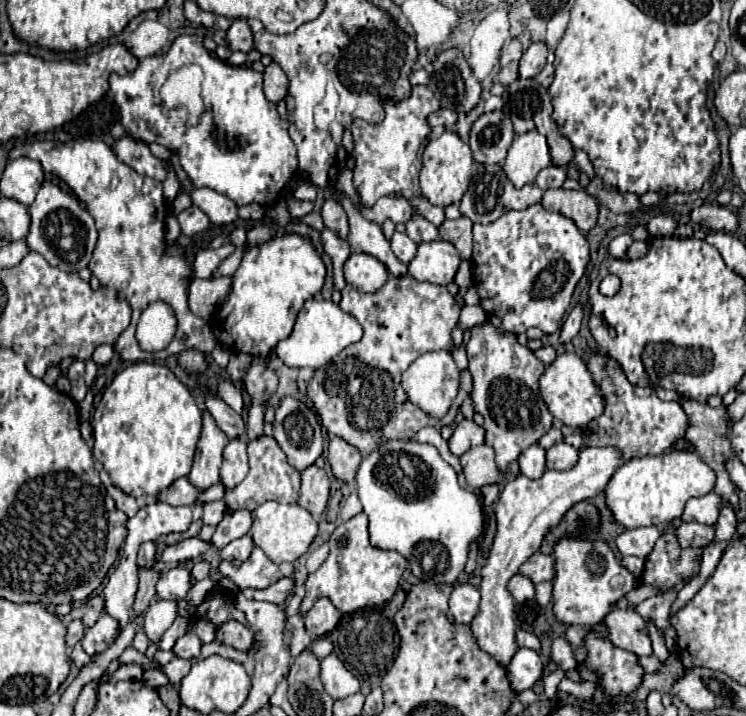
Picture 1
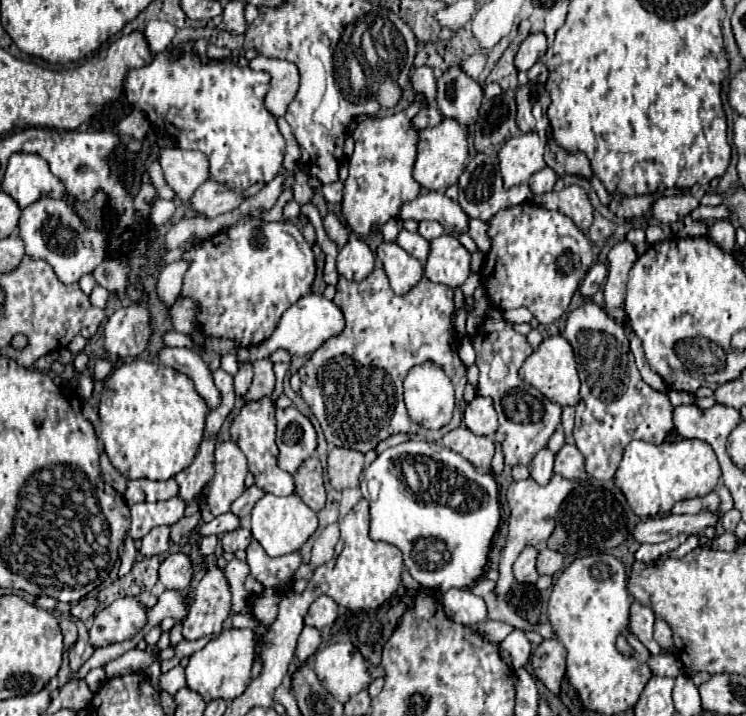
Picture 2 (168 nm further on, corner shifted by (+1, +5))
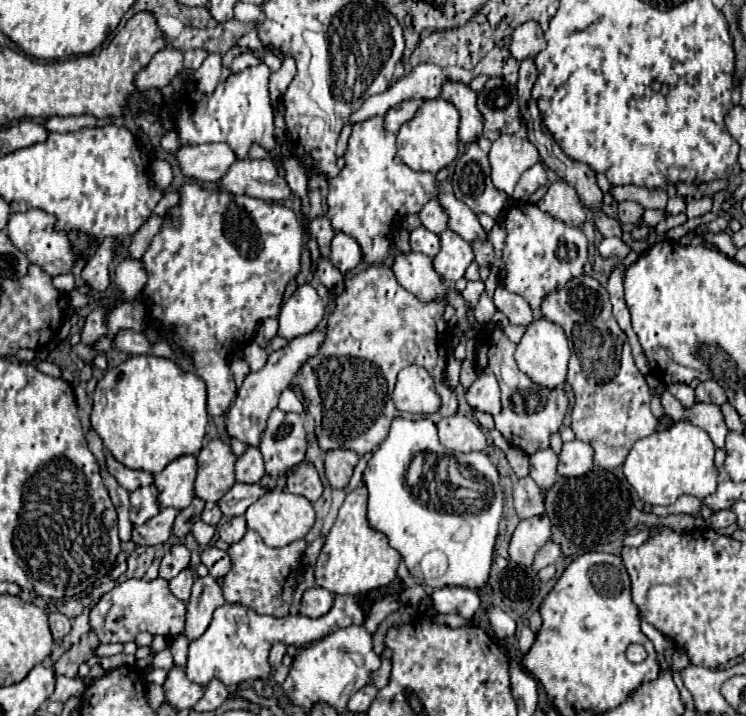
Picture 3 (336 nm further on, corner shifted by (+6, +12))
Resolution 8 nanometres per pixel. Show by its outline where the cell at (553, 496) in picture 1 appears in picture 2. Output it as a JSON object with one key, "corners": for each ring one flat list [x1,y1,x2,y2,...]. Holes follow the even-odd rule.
{"corners":[[553,475,551,483,547,487,539,487,533,479,525,479,525,481,515,481,509,491,507,491,507,501,509,501,509,507,511,507,511,517,509,517,509,535,507,535,507,541,505,541,505,549,501,553,501,563,499,563,499,579,497,579,497,593,505,595,515,577,513,577,513,563,517,559,517,555,523,551,525,545,539,545,543,541,549,539,549,535,553,533,553,517,559,509,559,503,569,495,569,491,575,487,577,483,575,481,569,481,565,477,559,477,559,475]]}

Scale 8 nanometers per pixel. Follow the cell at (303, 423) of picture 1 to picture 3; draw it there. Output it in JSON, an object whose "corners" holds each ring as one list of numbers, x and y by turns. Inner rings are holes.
{"corners":[[274,408,260,442,266,474,278,478,290,468,298,466,304,460,306,446,308,440,300,414,282,412]]}

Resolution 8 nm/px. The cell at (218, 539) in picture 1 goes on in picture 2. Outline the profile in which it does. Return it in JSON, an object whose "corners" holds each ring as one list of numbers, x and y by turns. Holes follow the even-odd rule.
{"corners":[[251,485,249,489,245,489,245,493,243,493,239,499,233,501,231,511,233,511,235,515,239,515,241,519,247,519,247,517,251,515,251,509,255,507,255,503,257,503,263,495,265,495,265,491,261,491,261,487]]}

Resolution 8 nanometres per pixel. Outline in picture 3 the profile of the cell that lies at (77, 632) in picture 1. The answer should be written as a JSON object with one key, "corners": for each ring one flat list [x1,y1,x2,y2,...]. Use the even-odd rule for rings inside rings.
{"corners":[[54,612,50,614,50,630,52,630,52,636,58,640,58,638,64,638,72,628,72,622,70,618,66,618,64,614,60,612]]}

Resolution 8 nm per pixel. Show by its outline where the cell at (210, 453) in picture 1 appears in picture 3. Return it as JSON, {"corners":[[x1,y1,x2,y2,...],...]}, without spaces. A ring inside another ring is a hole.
{"corners":[[180,456,172,460,162,474,156,476,158,500,162,508,174,506,178,510,186,508,194,498,194,480,196,480,196,456]]}

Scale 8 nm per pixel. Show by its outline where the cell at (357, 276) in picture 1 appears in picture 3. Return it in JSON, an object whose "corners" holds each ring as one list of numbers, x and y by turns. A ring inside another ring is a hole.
{"corners":[[338,232,332,240,332,252,330,252,330,262,342,272,346,274,348,270,356,268,362,260,362,250,358,246,358,242,344,234,344,232]]}

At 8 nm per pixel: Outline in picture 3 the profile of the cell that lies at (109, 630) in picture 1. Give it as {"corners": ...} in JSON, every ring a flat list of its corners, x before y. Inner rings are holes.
{"corners":[[124,580,106,592,98,604,90,610,90,628,96,632,100,642,130,642,138,632,148,630,150,634,162,634,164,638,174,638,184,630,186,604,178,600,170,590,166,580]]}

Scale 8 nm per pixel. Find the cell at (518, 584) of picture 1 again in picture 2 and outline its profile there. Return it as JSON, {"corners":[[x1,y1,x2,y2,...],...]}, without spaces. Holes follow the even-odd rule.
{"corners":[[529,545,521,551,521,555,517,557,515,565,513,565,513,573,515,573,515,579,519,583,535,583,537,581,537,569,535,569,535,561,537,561,537,547]]}

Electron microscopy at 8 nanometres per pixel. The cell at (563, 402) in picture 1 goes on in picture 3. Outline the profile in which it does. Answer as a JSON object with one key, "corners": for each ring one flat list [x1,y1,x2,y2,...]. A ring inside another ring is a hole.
{"corners":[[546,318,534,320,532,324,528,324,522,340,518,342,514,358,516,358,518,368,532,382,546,386,546,388,562,386,566,382,566,376,568,376,568,358,570,358,570,348,568,348,568,340,564,336,564,330]]}

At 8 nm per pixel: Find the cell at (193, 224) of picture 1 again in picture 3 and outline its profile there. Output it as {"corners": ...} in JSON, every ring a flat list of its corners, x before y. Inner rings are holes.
{"corners":[[270,158,266,160,236,160,228,172,220,178,218,186,230,194,244,194,244,196,252,196,252,198,260,198,260,200,276,200,282,202,290,196,290,188,286,184,286,180,278,174,278,168,274,166,274,162]]}

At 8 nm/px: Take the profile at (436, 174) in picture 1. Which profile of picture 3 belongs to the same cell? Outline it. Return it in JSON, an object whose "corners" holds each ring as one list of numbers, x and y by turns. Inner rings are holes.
{"corners":[[426,100,420,112,398,130,398,156,400,160,418,172,436,174,446,168,458,154,458,122,460,114,446,100]]}

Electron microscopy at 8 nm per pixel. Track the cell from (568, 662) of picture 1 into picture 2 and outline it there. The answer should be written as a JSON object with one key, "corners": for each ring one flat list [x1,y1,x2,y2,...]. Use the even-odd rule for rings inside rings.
{"corners":[[543,639,531,657,535,677,557,697,565,677,565,655,567,651,557,639]]}

